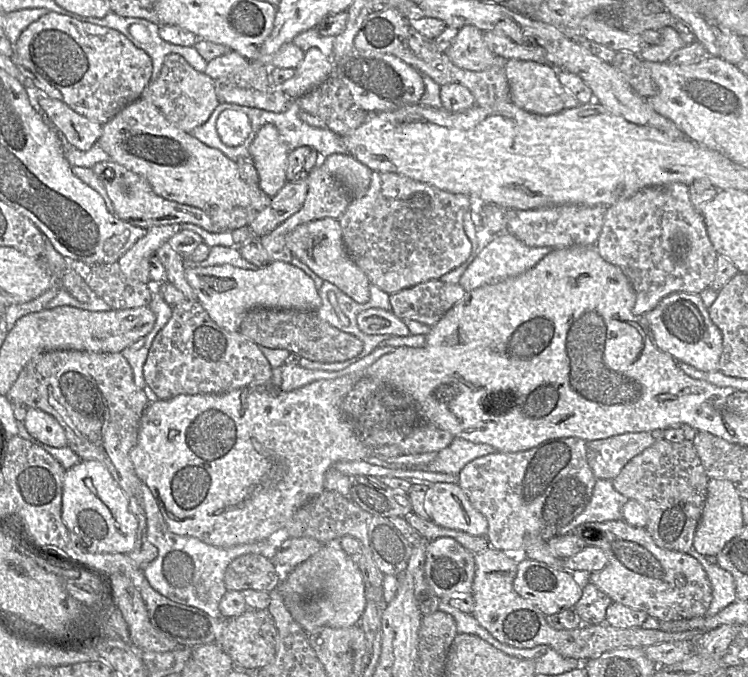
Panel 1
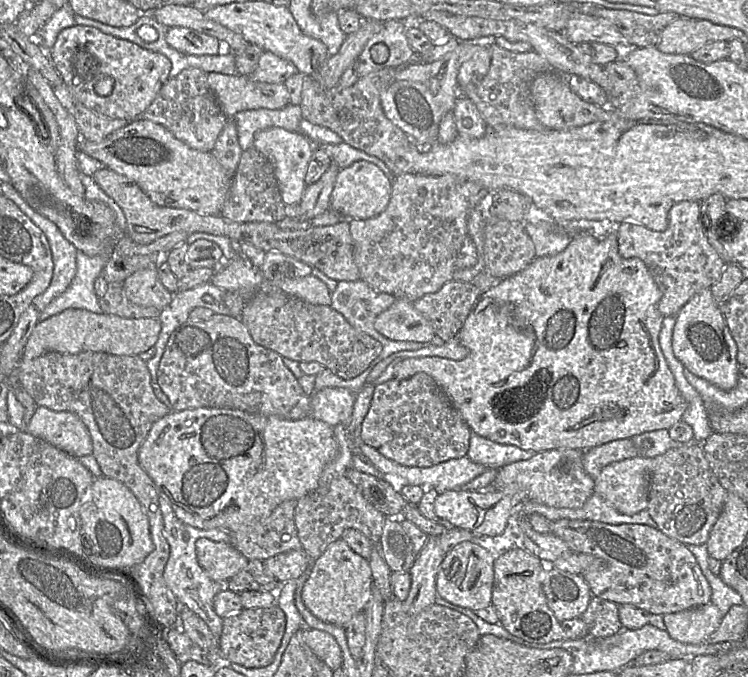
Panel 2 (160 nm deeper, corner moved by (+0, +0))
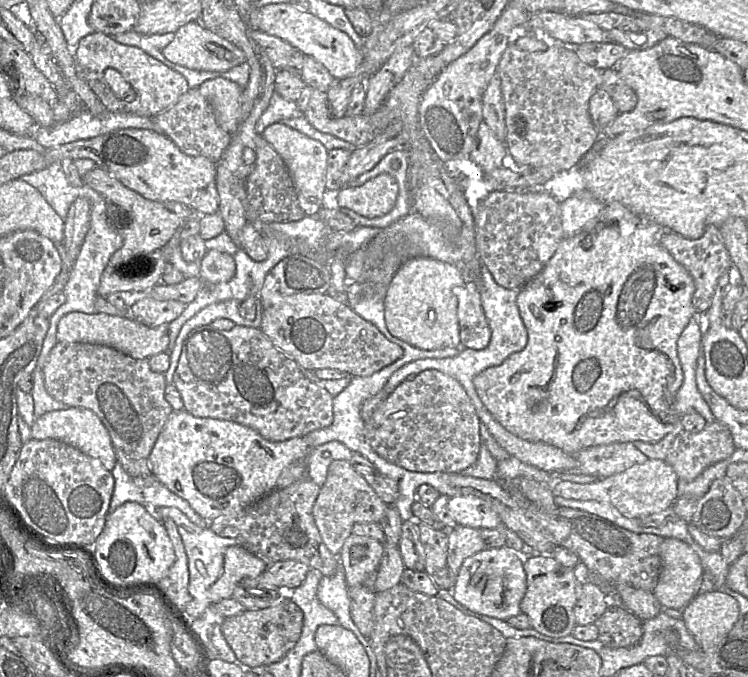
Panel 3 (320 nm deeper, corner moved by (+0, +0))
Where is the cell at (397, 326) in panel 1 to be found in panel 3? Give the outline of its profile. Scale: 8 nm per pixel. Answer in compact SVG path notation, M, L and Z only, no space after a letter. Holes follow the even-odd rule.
M428 256L407 260L385 292L384 316L389 332L423 350L456 348L460 344L458 296L467 282L467 277L457 265Z

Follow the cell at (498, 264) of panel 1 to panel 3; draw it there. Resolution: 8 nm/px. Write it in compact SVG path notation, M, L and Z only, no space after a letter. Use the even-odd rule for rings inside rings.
M586 189L575 193L571 198L560 204L561 221L564 238L571 237L595 219L605 205L598 201Z

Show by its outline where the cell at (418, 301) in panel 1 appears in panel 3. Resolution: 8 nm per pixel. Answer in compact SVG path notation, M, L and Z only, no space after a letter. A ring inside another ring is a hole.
M467 282L458 296L457 317L460 330L460 345L473 350L488 346L491 329L481 304L479 286Z

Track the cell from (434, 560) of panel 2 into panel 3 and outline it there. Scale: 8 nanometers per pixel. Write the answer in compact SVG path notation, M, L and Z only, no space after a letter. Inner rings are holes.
M455 526L447 530L448 552L447 566L450 577L455 578L464 560L482 550L485 543L480 535L480 530L464 526Z

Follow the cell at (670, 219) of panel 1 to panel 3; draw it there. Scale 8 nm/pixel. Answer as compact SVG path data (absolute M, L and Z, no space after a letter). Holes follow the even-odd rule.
M710 225L706 228L702 237L693 240L673 232L663 231L660 244L692 276L695 283L692 303L696 315L705 313L711 305L719 278L732 269L732 261L719 228L715 225Z

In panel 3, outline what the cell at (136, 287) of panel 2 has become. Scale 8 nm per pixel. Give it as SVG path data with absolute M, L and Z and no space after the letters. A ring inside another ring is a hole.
M141 294L135 297L135 301L131 306L131 317L126 318L132 318L144 325L156 327L160 325L168 325L178 318L183 313L184 309L185 305L179 301L160 301L150 297L149 295Z

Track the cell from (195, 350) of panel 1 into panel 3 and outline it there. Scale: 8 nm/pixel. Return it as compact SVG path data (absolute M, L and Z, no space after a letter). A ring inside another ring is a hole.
M209 324L193 329L183 344L178 365L173 375L173 384L183 400L183 410L193 416L233 421L254 429L263 438L272 442L281 442L295 437L305 437L314 430L330 426L333 422L333 396L324 388L320 388L309 381L303 375L302 369L298 364L284 352L276 348L260 329L250 326L235 325L227 331L219 330L212 324Z

